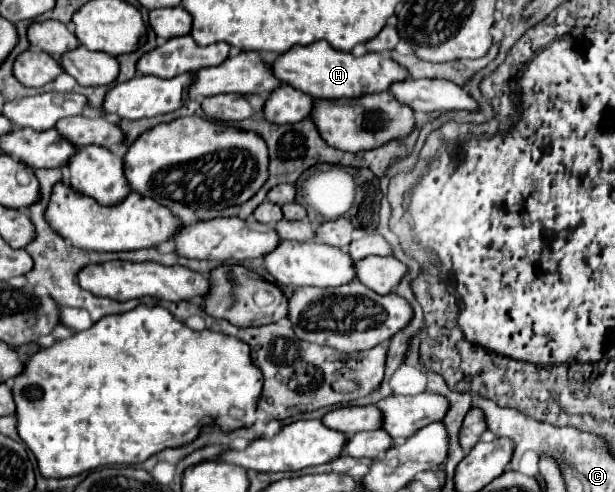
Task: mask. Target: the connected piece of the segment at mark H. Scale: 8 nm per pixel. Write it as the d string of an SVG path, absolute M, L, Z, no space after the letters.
M324 41L312 45L296 45L290 51L278 55L272 61L272 73L280 83L290 85L312 99L340 99L340 97L360 97L366 93L386 91L390 83L406 79L406 69L394 63L388 53L366 53L356 57L346 51L336 51Z

